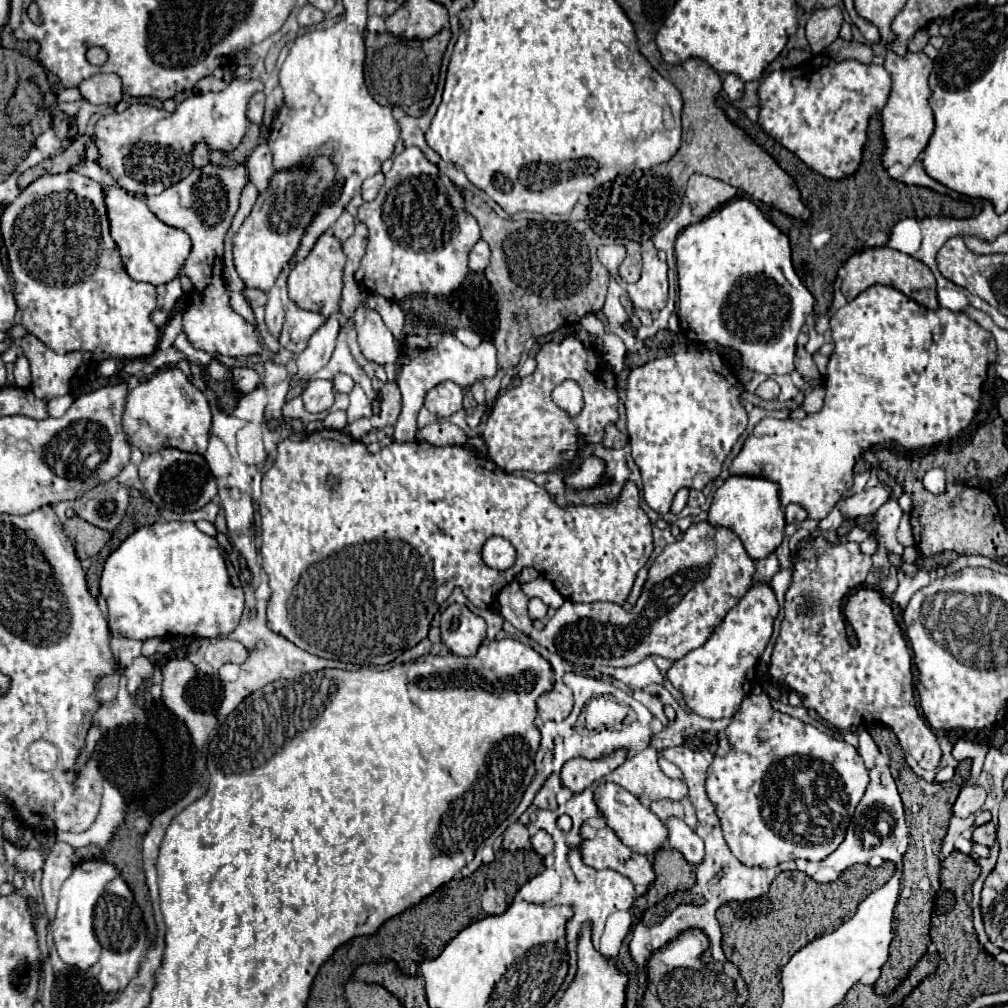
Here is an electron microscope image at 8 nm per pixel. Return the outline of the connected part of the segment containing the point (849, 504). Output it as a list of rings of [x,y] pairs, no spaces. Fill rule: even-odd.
[[[878,484],[866,492],[848,496],[842,504],[842,512],[848,518],[856,518],[856,516],[868,516],[868,514],[876,514],[876,510],[880,506],[884,506],[890,500],[890,490],[884,484]]]

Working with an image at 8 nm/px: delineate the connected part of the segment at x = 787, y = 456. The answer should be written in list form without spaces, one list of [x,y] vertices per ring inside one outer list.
[[[870,286],[862,294],[858,294],[854,300],[850,300],[844,308],[840,308],[832,318],[830,318],[830,328],[832,328],[832,340],[834,340],[834,352],[830,356],[830,362],[824,372],[824,386],[826,386],[826,400],[820,412],[808,414],[804,420],[776,420],[776,418],[764,418],[756,424],[752,434],[746,438],[740,454],[732,460],[730,474],[748,474],[748,476],[762,476],[768,480],[774,480],[780,486],[780,502],[782,506],[788,506],[792,502],[800,504],[806,508],[808,516],[814,520],[826,518],[826,514],[850,492],[853,486],[854,462],[856,458],[866,452],[868,448],[876,444],[886,444],[886,442],[896,442],[908,450],[912,448],[922,448],[930,446],[936,442],[942,442],[944,438],[956,436],[962,428],[966,428],[972,422],[978,412],[980,404],[982,382],[986,380],[988,366],[996,360],[996,342],[992,334],[988,334],[984,328],[974,324],[964,312],[952,312],[948,308],[938,308],[938,310],[928,310],[922,304],[914,302],[912,298],[904,296],[902,292],[888,288],[888,286]]]

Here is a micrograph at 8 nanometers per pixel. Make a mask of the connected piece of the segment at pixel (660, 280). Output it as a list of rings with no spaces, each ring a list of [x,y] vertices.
[[[652,240],[646,242],[642,262],[644,266],[640,280],[636,284],[628,284],[626,292],[630,294],[630,300],[636,308],[658,312],[666,306],[668,300],[668,266],[666,262],[658,260]]]

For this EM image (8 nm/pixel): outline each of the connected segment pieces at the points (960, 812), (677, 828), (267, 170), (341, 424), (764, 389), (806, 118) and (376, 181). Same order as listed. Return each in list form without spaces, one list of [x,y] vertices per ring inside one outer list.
[[[968,784],[960,790],[958,800],[954,802],[954,816],[966,818],[966,816],[978,812],[984,802],[986,802],[986,790],[982,786]]]
[[[672,816],[664,824],[668,828],[668,846],[670,848],[676,848],[678,852],[682,852],[682,856],[690,864],[696,864],[704,858],[704,842],[692,828],[686,826],[684,820]]]
[[[268,144],[256,146],[256,150],[250,154],[246,160],[246,168],[250,174],[250,180],[256,184],[258,190],[264,190],[268,186],[270,176],[274,174],[274,164],[272,164],[272,152]]]
[[[330,412],[324,420],[324,424],[330,428],[330,430],[344,430],[346,428],[346,412]]]
[[[768,378],[764,384],[760,384],[760,388],[756,390],[756,394],[760,398],[764,398],[764,400],[776,400],[778,394],[780,394],[780,386],[772,378]]]
[[[822,54],[810,64],[790,70],[772,72],[758,90],[760,96],[760,126],[776,142],[794,152],[806,166],[830,180],[842,180],[852,176],[860,162],[866,146],[866,130],[870,118],[884,108],[890,96],[890,76],[884,66],[860,64],[860,62],[828,62],[822,66]]]
[[[378,172],[374,174],[372,178],[368,178],[364,184],[362,184],[362,200],[364,202],[372,202],[380,190],[380,186],[384,184],[384,174]]]

